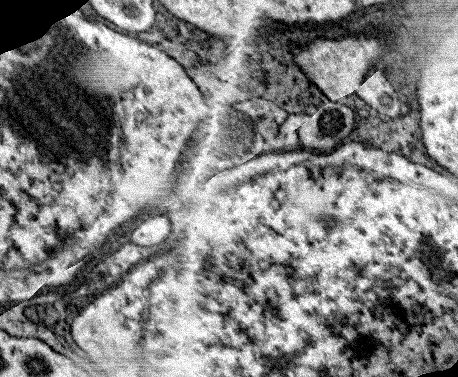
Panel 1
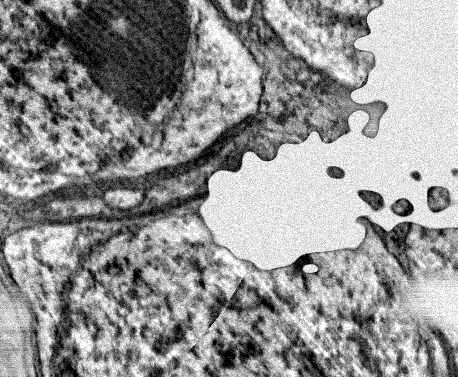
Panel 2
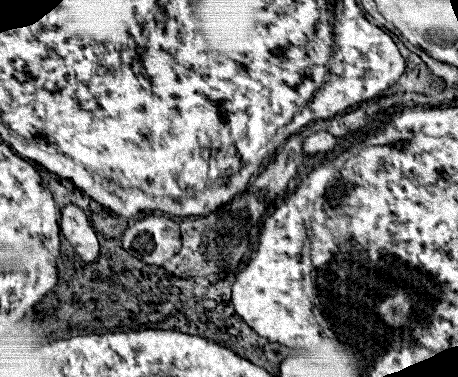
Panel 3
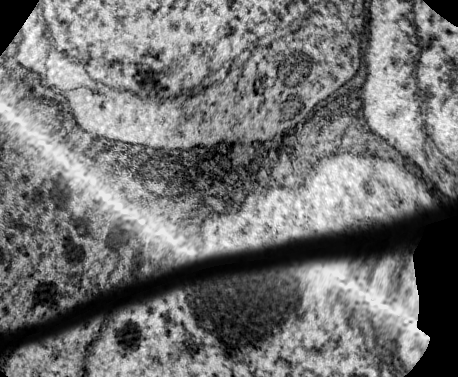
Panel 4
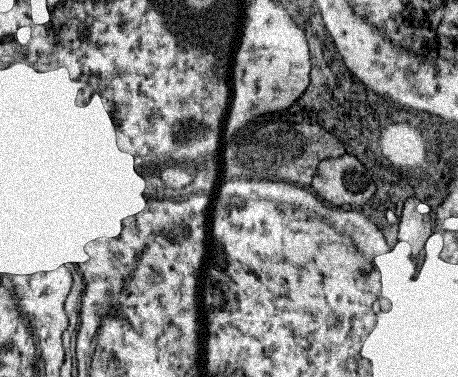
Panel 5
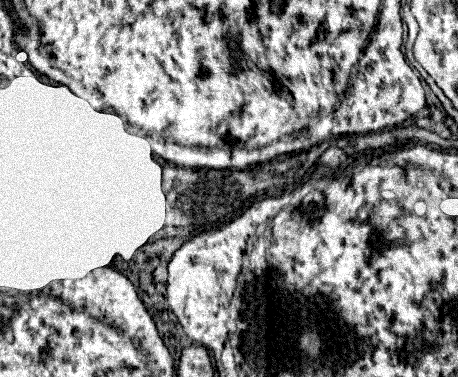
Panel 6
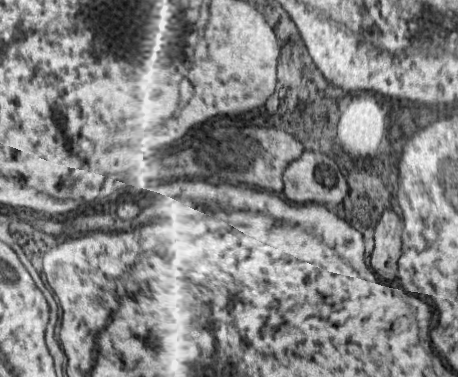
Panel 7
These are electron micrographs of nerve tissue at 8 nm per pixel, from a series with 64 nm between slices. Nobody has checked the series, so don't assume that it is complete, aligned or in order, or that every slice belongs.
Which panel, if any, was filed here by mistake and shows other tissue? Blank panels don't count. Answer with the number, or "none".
4

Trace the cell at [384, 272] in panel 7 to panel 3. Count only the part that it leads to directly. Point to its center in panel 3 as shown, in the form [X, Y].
[75, 230]

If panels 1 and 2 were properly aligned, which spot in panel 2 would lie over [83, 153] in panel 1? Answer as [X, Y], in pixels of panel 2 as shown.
[131, 99]

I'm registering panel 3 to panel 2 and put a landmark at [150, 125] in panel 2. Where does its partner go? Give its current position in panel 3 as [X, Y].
[327, 236]

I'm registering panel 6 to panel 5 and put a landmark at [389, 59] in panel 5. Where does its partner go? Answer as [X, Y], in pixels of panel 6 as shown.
[90, 302]

